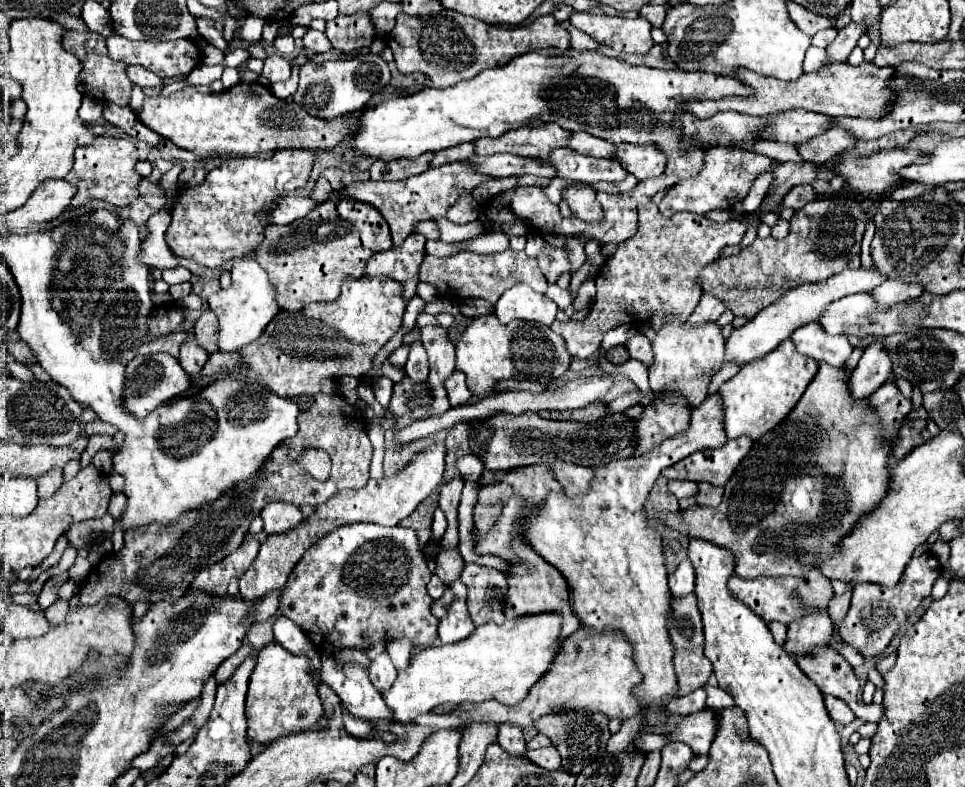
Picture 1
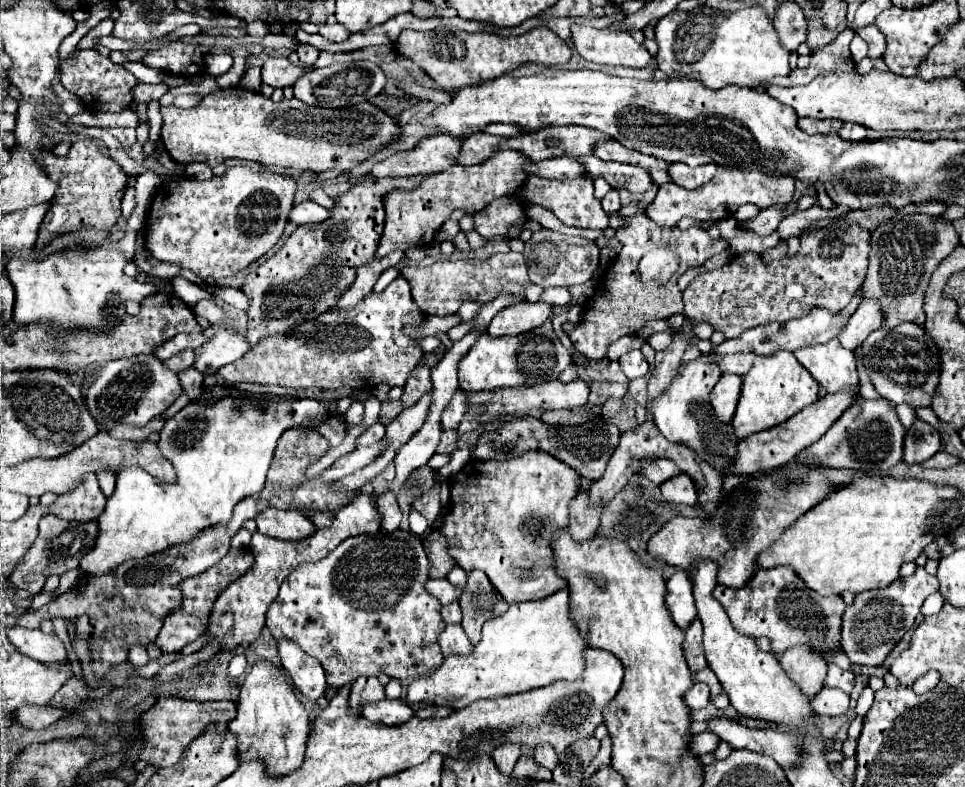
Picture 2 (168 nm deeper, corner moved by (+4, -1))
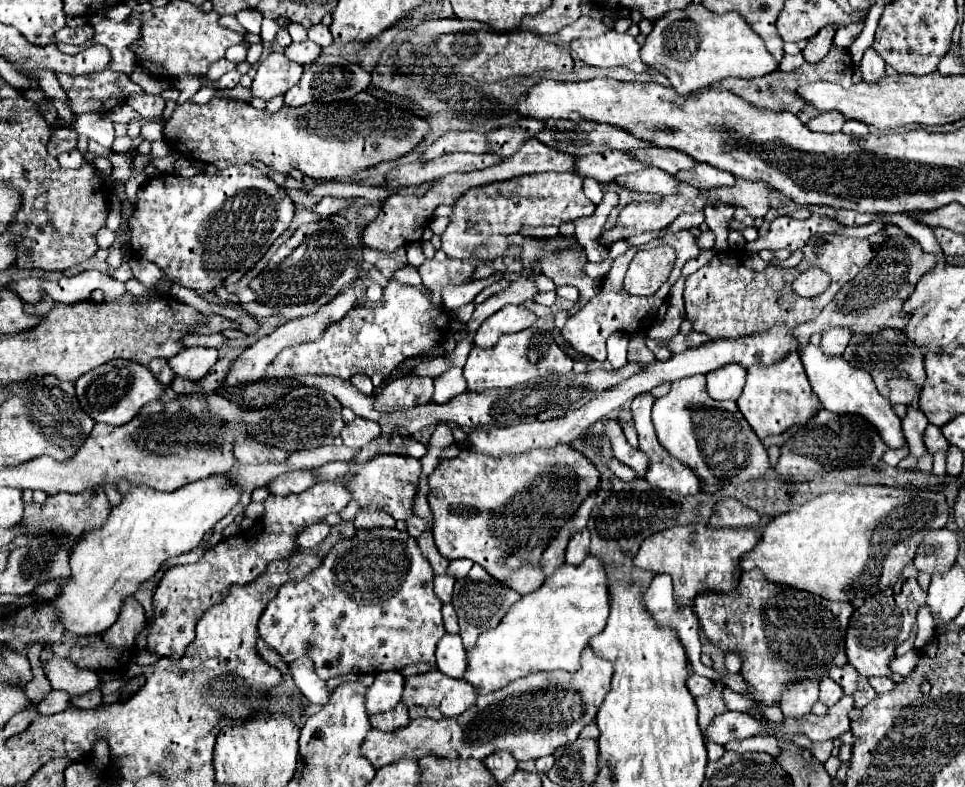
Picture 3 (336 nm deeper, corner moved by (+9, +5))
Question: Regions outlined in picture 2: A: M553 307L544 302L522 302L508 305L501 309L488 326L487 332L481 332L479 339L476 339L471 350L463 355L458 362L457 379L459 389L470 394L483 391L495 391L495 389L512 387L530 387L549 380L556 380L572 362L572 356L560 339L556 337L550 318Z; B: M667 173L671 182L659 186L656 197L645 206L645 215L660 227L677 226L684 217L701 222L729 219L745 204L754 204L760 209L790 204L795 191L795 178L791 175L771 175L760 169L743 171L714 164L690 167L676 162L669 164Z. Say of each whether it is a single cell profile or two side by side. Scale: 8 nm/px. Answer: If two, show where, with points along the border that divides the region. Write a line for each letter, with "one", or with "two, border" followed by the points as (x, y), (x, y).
A: two, border (549, 319), (536, 328), (531, 328), (518, 334), (492, 337), (487, 331)
B: two, border (717, 166), (710, 180), (703, 182), (695, 188), (686, 188), (671, 182)

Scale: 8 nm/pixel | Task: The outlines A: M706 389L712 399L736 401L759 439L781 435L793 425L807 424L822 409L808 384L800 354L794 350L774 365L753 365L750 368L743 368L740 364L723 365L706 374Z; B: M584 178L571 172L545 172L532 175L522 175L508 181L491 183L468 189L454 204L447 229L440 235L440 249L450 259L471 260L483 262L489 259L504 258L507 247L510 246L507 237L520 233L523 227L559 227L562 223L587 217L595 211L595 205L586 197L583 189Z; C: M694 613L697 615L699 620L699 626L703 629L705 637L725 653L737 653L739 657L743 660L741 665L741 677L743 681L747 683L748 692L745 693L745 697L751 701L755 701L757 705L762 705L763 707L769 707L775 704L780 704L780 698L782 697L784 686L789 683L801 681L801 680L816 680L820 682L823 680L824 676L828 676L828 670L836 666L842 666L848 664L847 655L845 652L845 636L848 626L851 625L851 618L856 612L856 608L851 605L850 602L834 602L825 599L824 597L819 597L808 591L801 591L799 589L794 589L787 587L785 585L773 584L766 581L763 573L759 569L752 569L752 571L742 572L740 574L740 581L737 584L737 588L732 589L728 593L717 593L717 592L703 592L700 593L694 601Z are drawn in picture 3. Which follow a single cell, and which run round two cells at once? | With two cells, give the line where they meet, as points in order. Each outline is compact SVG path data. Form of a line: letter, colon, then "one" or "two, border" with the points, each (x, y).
A: two, border (747, 368), (745, 382), (736, 400)
B: one
C: one

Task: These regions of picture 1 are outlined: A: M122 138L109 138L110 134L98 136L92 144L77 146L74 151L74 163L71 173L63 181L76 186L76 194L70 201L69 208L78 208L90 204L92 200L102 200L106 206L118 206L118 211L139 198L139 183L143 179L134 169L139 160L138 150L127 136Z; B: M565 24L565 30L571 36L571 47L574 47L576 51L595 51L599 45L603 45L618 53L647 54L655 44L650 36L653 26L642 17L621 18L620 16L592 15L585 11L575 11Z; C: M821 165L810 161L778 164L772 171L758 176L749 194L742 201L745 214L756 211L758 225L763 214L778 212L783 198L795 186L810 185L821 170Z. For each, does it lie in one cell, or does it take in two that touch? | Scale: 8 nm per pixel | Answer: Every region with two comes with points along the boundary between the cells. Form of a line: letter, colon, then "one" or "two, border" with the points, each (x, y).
A: one
B: two, border (568, 21), (577, 29), (587, 33), (598, 45)
C: two, border (773, 170), (763, 199), (755, 210)

